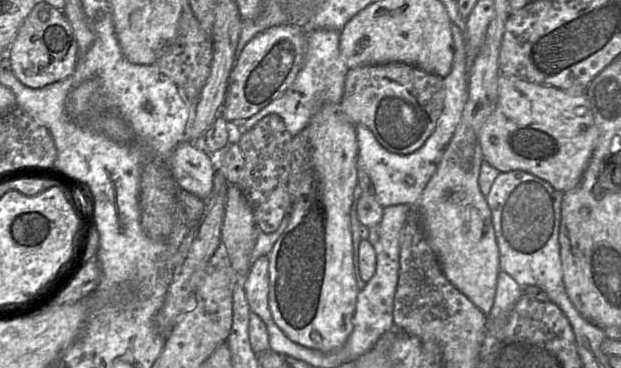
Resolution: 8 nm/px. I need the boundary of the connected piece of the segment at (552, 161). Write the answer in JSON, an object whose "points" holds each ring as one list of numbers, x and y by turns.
{"points":[[506,74,499,76,498,83,496,108,479,131,484,161,500,172,529,172,562,193,575,188,588,166,599,135,585,94,572,95]]}

